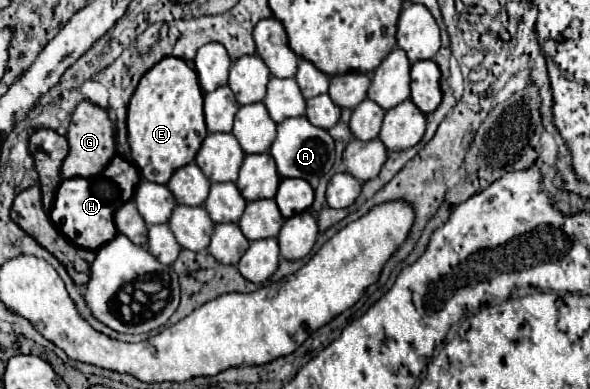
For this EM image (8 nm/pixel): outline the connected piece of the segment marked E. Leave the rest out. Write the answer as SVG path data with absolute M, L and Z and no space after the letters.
M161 59L141 77L127 111L127 141L139 175L145 181L165 185L177 169L195 159L205 137L203 97L195 71L183 59Z

